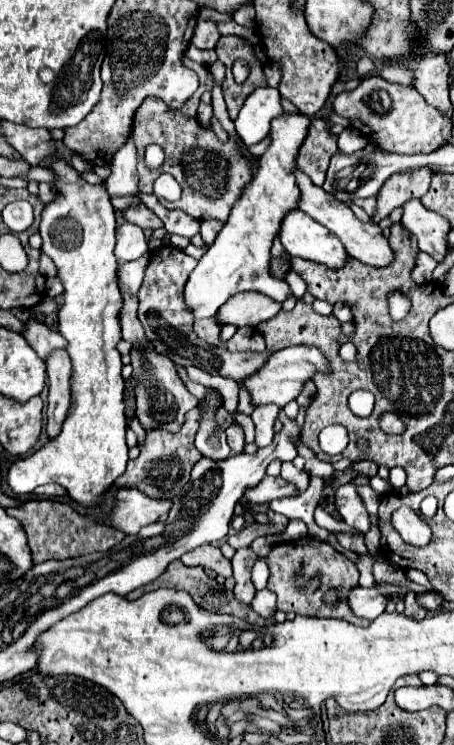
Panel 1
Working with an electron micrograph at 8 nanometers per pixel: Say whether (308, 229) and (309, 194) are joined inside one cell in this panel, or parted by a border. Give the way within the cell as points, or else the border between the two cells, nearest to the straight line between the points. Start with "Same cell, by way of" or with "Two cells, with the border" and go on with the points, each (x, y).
Two cells, with the border (297, 207), (302, 212), (308, 214), (310, 218), (316, 220), (318, 224), (327, 228), (332, 234), (335, 234), (344, 247)

